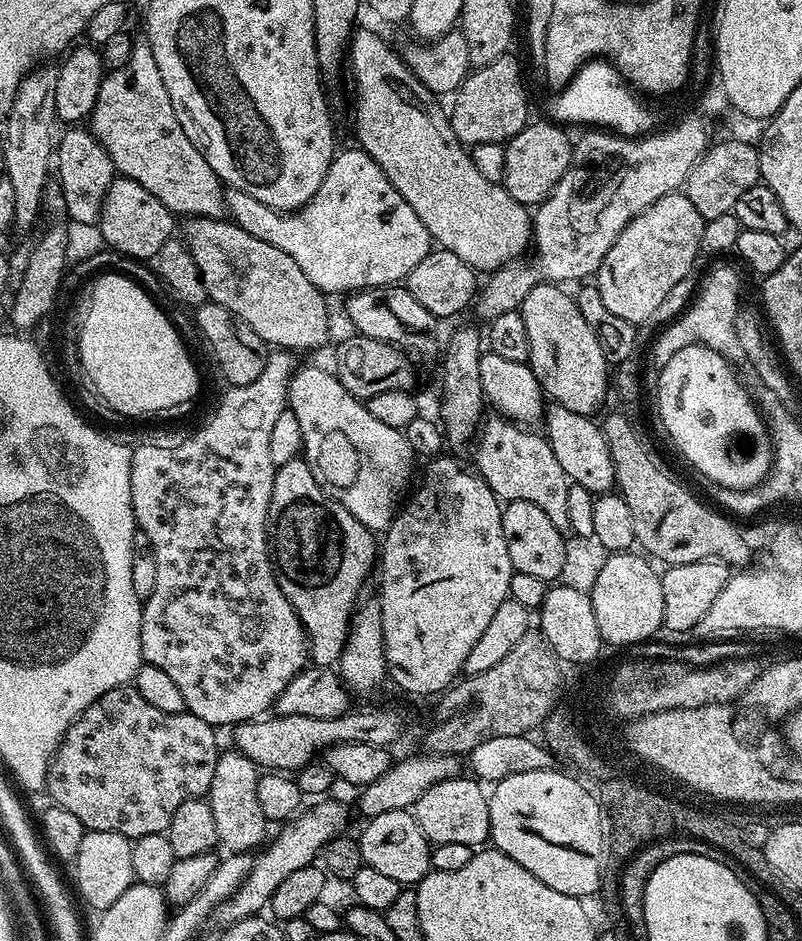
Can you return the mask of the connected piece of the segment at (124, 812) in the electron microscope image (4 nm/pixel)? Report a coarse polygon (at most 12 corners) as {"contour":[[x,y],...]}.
{"contour":[[135,686],[72,721],[46,792],[89,832],[167,833],[213,725]]}

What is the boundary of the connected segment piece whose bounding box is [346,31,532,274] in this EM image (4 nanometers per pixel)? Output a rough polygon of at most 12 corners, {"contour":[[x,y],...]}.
{"contour":[[357,31],[355,143],[480,274],[532,216],[478,174],[445,105]]}

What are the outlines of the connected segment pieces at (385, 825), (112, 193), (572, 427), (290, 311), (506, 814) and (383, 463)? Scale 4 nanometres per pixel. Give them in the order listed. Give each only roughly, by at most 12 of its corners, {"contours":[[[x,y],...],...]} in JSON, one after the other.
{"contours":[[[411,811],[371,817],[358,839],[367,867],[415,886],[432,848]],[[113,180],[105,245],[144,262],[173,239],[174,214],[146,186]],[[552,402],[543,435],[571,483],[617,487],[608,440],[593,417]],[[228,218],[182,239],[211,303],[273,349],[329,343],[330,307],[290,255]],[[552,768],[488,797],[490,840],[558,894],[595,897],[597,797]],[[300,366],[287,409],[318,486],[372,533],[412,476],[403,431],[334,372]]]}

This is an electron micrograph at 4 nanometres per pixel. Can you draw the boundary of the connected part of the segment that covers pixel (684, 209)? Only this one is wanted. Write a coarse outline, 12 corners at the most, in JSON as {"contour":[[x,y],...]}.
{"contour":[[680,192],[635,216],[594,275],[637,326],[701,255],[704,219]]}

